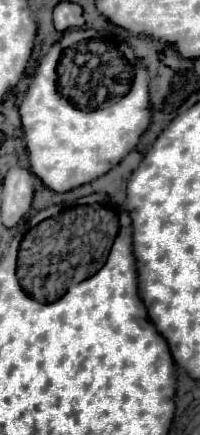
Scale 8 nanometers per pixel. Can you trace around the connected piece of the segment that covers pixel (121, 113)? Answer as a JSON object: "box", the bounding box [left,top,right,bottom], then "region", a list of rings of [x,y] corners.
{"box":[19,40,149,192],"region":[[[61,40],[49,48],[19,106],[31,172],[53,192],[69,192],[107,174],[111,164],[119,164],[137,146],[143,130],[149,126],[149,76],[143,66],[133,70],[125,96],[101,108],[81,110],[57,92],[57,62],[63,50],[65,44]]]}

